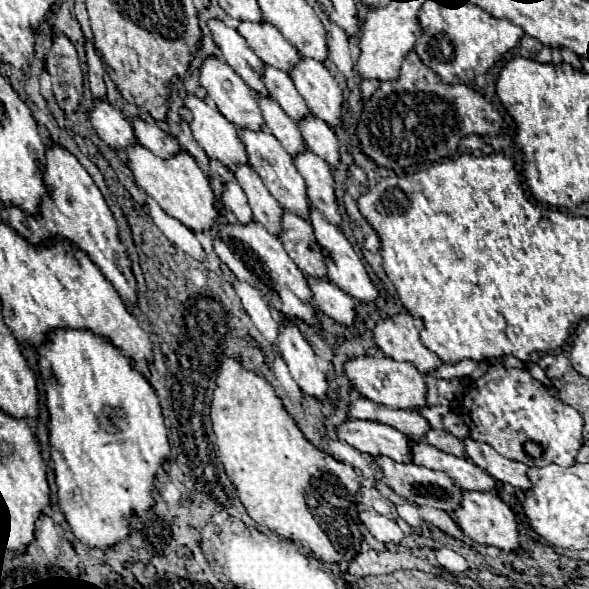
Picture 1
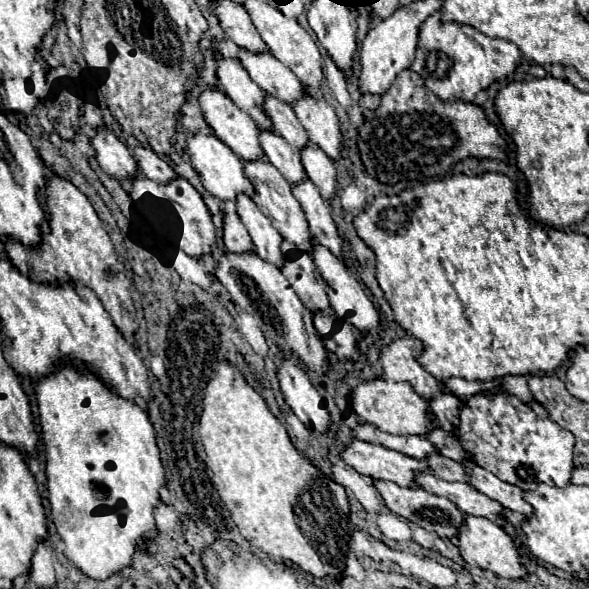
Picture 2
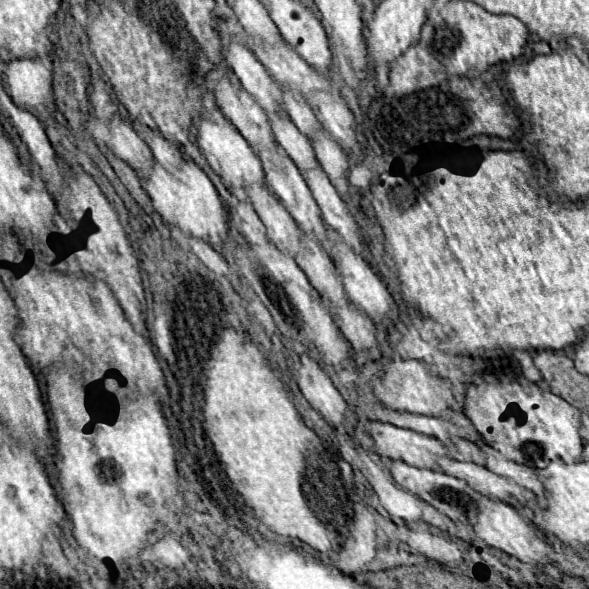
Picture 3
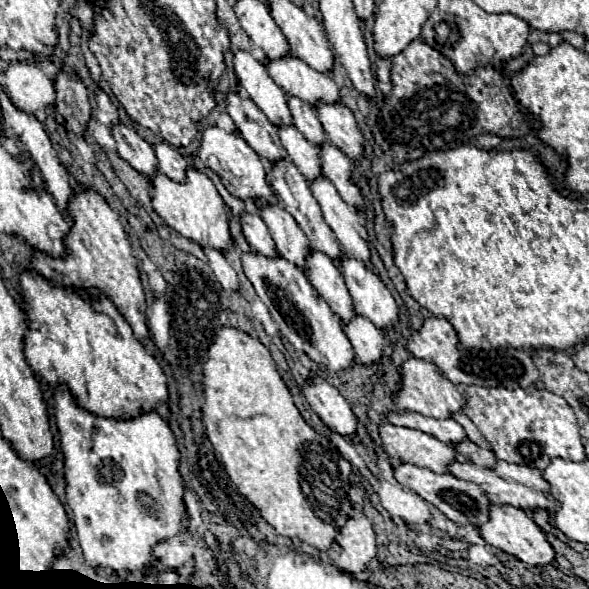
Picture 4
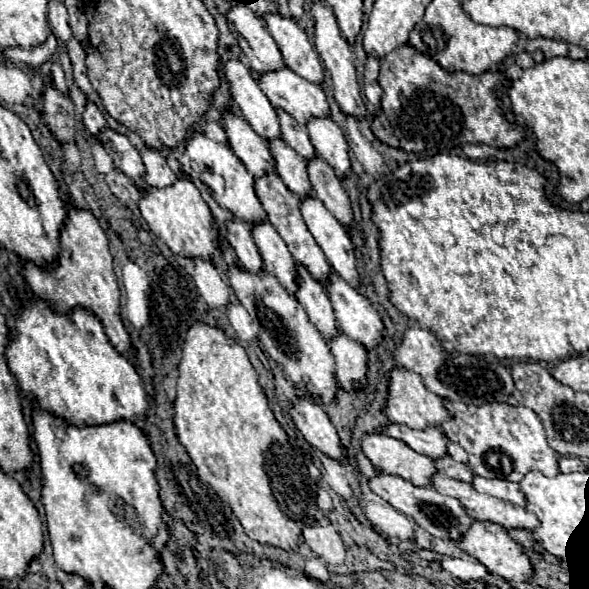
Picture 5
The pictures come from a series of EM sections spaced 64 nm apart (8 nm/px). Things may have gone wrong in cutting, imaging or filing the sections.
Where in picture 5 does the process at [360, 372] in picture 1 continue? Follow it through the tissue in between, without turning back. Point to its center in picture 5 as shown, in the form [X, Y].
[409, 403]

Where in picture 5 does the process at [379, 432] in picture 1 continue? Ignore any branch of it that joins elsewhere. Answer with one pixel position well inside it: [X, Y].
[389, 455]

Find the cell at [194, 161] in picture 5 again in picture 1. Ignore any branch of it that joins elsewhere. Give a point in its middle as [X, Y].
[218, 137]

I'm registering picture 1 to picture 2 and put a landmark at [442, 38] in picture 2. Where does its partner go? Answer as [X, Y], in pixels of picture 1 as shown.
[448, 16]

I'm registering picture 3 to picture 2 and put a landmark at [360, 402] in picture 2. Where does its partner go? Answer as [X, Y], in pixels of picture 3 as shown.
[368, 381]

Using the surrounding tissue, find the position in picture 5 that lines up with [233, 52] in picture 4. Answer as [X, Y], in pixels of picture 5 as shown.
[219, 55]

